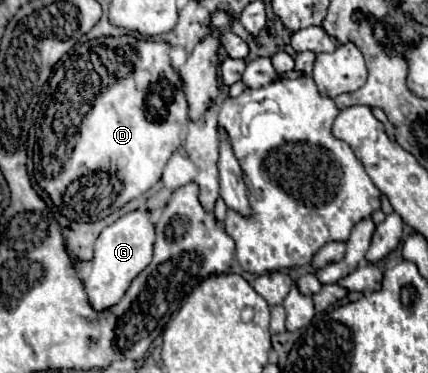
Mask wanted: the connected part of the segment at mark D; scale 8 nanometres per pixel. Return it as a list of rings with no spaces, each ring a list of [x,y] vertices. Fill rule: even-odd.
[[[134,35],[86,41],[86,69],[90,69],[90,77],[98,77],[98,81],[102,81],[102,89],[106,89],[106,93],[94,101],[90,117],[82,121],[78,141],[74,141],[74,149],[70,149],[70,157],[66,157],[66,165],[62,165],[62,173],[58,173],[58,181],[38,183],[48,191],[54,205],[74,221],[98,221],[156,185],[170,155],[180,147],[180,131],[188,121],[188,103],[182,79],[170,63],[170,45],[166,45],[166,41],[148,41]]]

